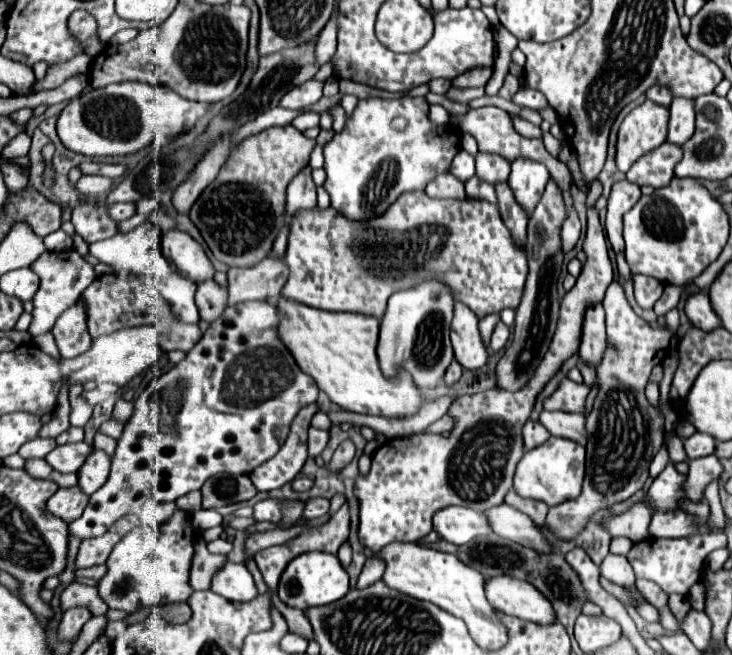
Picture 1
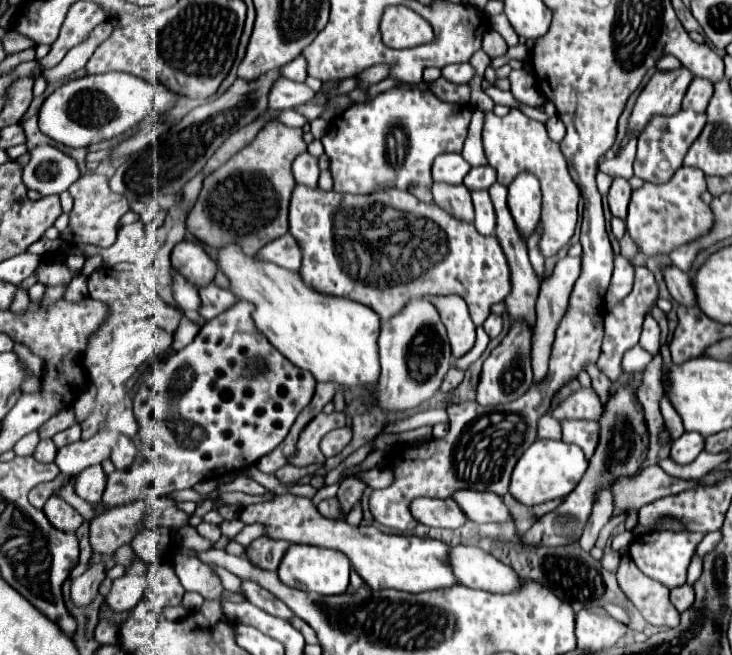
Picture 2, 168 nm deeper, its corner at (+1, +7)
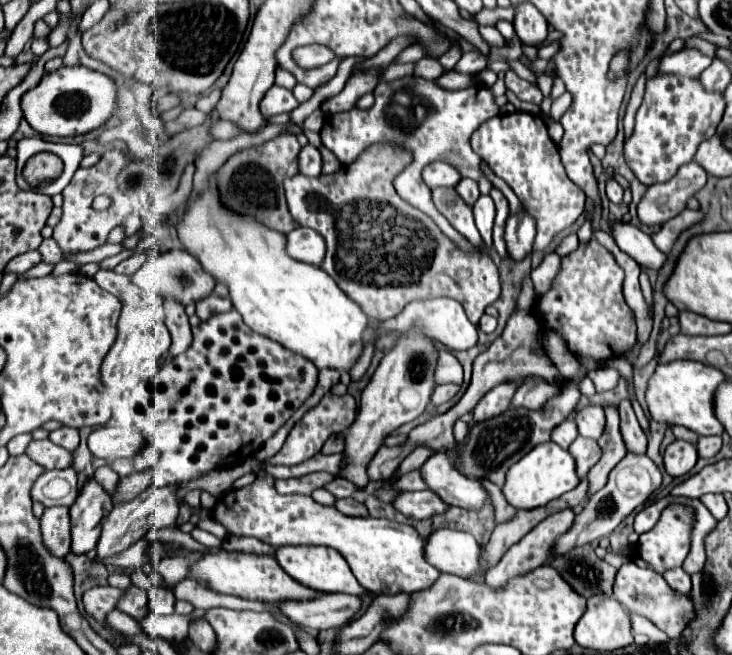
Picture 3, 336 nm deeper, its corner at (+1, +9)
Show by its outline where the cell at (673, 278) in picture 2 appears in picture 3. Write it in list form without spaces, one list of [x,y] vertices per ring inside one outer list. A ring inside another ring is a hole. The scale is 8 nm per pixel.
[[[618,223],[612,229],[612,235],[618,243],[618,247],[628,253],[640,267],[660,271],[666,263],[666,255],[658,251],[658,247],[652,243],[652,237],[640,231],[638,227],[632,227],[628,223]]]

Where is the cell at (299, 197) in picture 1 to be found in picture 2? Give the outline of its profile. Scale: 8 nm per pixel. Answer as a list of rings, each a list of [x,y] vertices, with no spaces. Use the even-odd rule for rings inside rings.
[[[308,151],[298,155],[292,163],[292,171],[294,171],[294,179],[296,183],[302,183],[302,185],[308,185],[308,187],[318,187],[318,175],[320,175],[320,169],[318,169],[318,157],[310,155]]]

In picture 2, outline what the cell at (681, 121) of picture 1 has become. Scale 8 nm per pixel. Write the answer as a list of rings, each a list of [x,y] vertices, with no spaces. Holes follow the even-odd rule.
[[[694,77],[694,81],[690,83],[690,87],[684,95],[682,109],[692,109],[696,113],[704,113],[712,95],[714,95],[714,83],[704,77]]]

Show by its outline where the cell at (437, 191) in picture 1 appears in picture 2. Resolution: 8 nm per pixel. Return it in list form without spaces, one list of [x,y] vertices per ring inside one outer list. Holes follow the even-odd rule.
[[[434,183],[432,187],[434,193],[434,203],[456,217],[458,221],[472,223],[474,221],[474,207],[470,199],[470,191],[464,189],[464,185],[444,185],[444,183]]]

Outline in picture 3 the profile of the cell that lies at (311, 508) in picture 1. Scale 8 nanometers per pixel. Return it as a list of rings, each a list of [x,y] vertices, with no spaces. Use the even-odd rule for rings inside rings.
[[[346,497],[346,499],[336,499],[334,507],[336,507],[340,513],[350,515],[350,517],[366,517],[366,515],[368,515],[366,507],[364,507],[362,503],[350,499],[350,497]]]

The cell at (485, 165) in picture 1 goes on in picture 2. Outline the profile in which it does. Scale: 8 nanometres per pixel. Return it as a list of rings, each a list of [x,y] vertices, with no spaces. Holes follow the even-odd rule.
[[[488,165],[486,167],[474,167],[464,177],[464,185],[468,187],[468,191],[488,189],[492,183],[496,183],[496,171],[492,167],[488,167]]]

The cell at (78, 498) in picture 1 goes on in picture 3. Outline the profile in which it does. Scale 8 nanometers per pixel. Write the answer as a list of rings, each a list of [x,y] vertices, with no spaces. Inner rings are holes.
[[[48,507],[44,509],[40,521],[42,521],[44,545],[56,557],[66,557],[70,553],[70,543],[72,543],[68,507]]]

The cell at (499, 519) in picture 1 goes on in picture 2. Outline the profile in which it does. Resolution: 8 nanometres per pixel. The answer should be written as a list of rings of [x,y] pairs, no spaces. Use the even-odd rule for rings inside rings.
[[[462,489],[452,495],[458,507],[470,521],[476,523],[496,523],[496,521],[510,521],[508,507],[504,505],[502,497],[488,491],[470,491]]]

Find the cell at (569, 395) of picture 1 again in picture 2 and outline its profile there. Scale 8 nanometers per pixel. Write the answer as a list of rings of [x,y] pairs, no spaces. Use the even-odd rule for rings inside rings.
[[[580,389],[574,395],[570,395],[560,407],[556,407],[552,411],[552,417],[556,417],[558,421],[564,421],[564,419],[598,421],[600,413],[602,413],[602,405],[594,389]]]

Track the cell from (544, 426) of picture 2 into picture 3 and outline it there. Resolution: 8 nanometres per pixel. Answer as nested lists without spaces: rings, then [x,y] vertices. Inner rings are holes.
[[[566,419],[564,423],[560,423],[558,427],[552,429],[552,441],[558,443],[562,449],[568,449],[576,437],[578,437],[578,429],[572,419]]]

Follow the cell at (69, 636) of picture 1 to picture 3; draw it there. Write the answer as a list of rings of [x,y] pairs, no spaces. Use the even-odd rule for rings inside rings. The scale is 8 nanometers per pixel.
[[[150,487],[144,493],[140,493],[134,501],[122,503],[120,507],[114,507],[112,513],[108,515],[108,519],[102,525],[102,535],[100,541],[96,545],[96,561],[102,563],[104,559],[126,551],[130,545],[134,545],[136,541],[140,541],[150,529],[158,527],[158,529],[168,529],[168,527],[176,527],[176,519],[178,519],[178,499],[176,499],[176,487],[164,487],[164,489],[156,489]]]

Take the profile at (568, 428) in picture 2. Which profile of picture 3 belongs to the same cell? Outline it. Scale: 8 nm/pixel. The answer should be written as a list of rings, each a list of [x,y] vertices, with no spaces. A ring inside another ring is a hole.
[[[578,435],[578,437],[574,439],[574,443],[570,445],[568,451],[570,451],[570,453],[574,455],[574,459],[576,459],[576,473],[578,473],[580,479],[588,473],[588,469],[590,469],[590,467],[600,459],[600,455],[602,455],[598,443],[596,443],[594,439],[584,439],[582,435]]]

